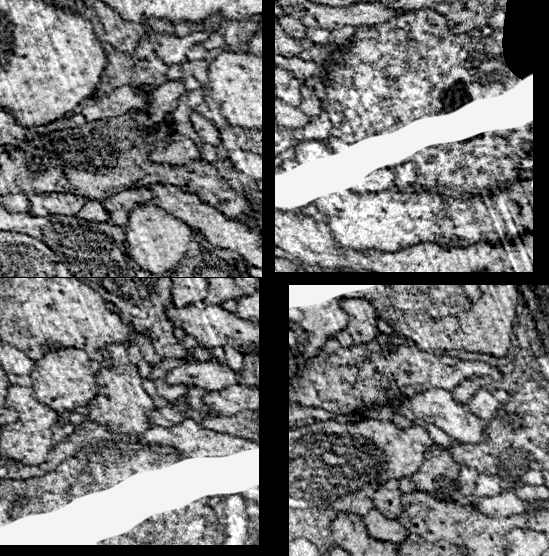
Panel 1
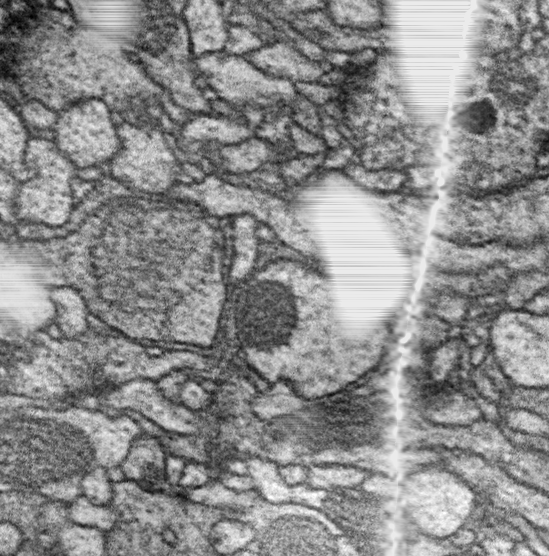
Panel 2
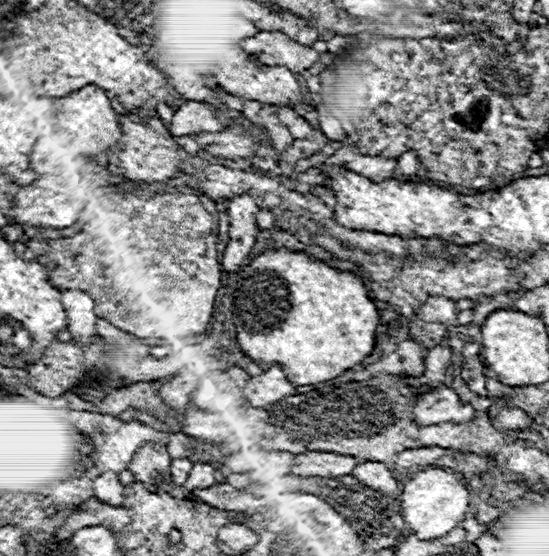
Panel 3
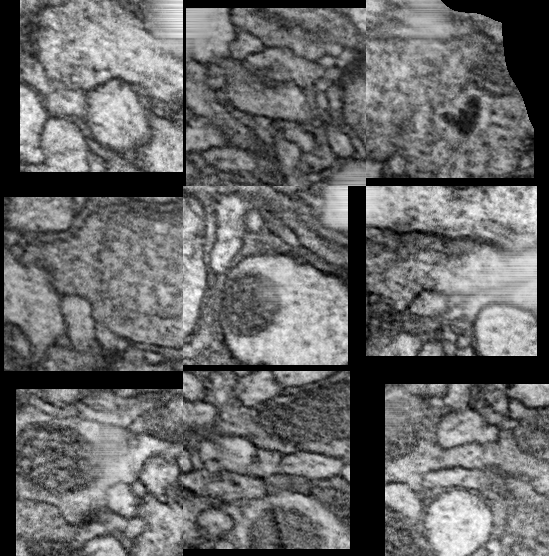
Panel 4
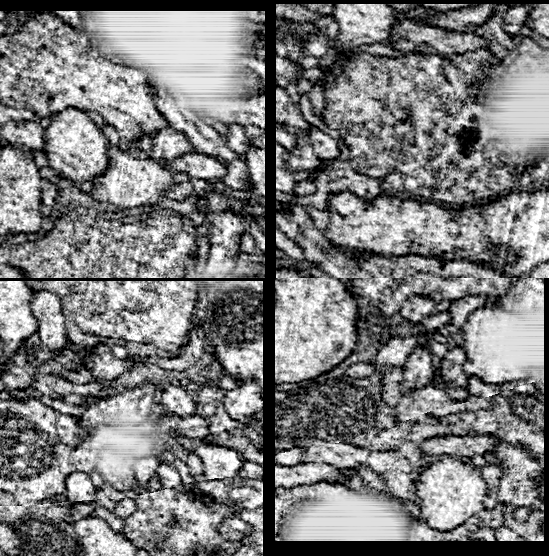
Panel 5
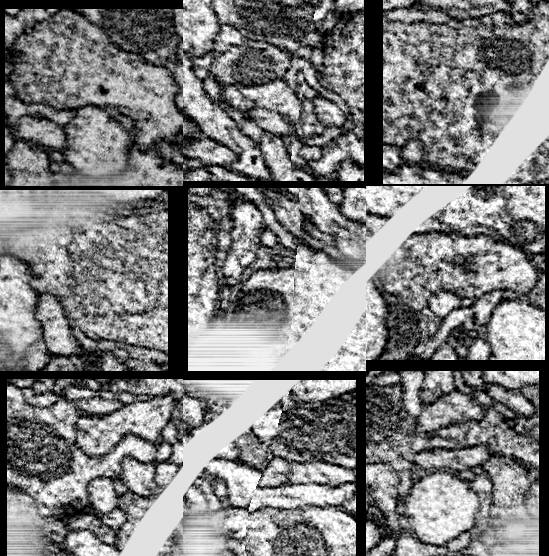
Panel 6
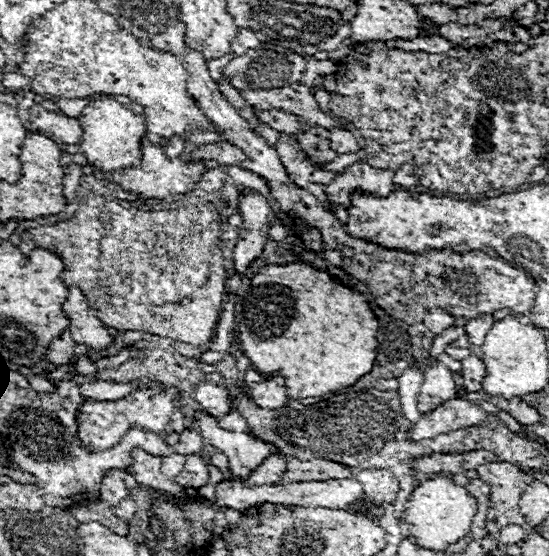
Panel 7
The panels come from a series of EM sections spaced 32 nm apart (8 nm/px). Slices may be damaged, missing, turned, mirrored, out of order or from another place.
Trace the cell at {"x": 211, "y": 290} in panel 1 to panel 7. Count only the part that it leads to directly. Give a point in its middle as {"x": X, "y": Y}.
{"x": 246, "y": 39}

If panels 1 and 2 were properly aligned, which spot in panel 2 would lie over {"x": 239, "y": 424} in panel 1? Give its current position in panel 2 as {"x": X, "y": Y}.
{"x": 259, "y": 179}

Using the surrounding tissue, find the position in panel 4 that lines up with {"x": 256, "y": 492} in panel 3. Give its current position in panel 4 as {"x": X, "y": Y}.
{"x": 232, "y": 478}

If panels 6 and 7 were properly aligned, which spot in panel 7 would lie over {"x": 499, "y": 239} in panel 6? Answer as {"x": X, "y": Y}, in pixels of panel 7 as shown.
{"x": 494, "y": 256}

